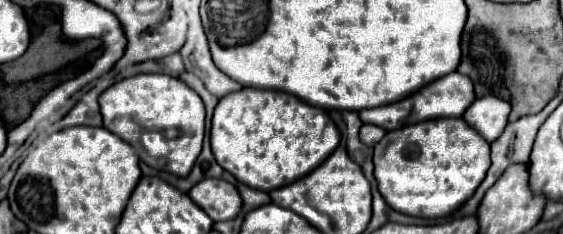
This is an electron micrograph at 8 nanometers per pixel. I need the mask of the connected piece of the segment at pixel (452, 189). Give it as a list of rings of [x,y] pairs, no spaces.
[[[437,118],[431,122],[419,122],[391,130],[385,134],[383,142],[375,144],[375,178],[379,182],[379,192],[387,198],[387,204],[399,212],[419,216],[419,218],[439,218],[455,212],[483,182],[491,160],[489,160],[489,142],[475,132],[463,118]]]

